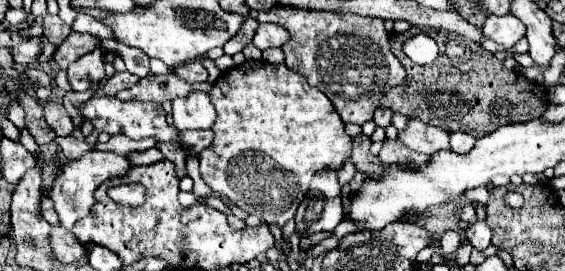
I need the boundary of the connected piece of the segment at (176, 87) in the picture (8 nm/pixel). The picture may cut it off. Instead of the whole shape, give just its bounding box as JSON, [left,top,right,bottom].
[116,71,212,103]

